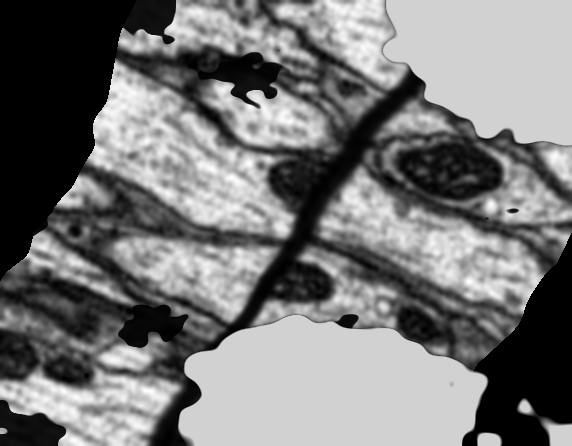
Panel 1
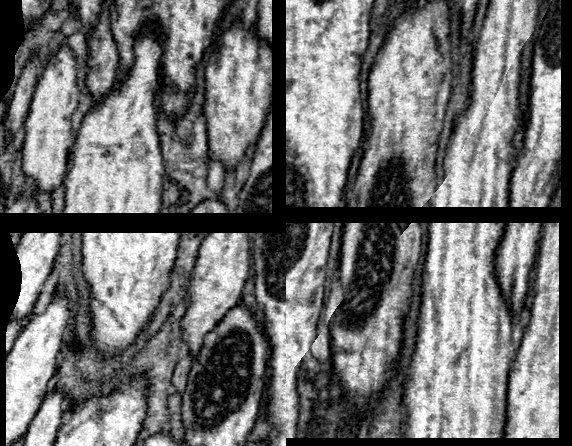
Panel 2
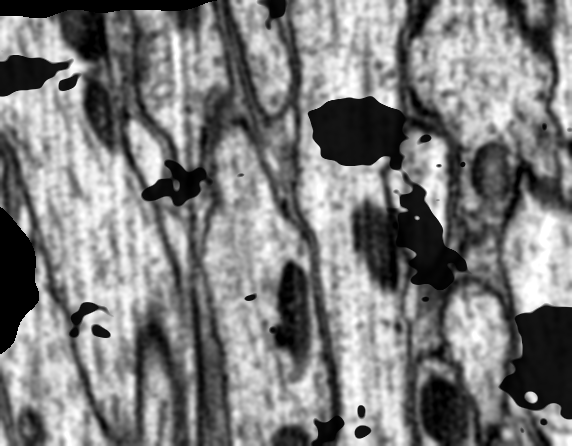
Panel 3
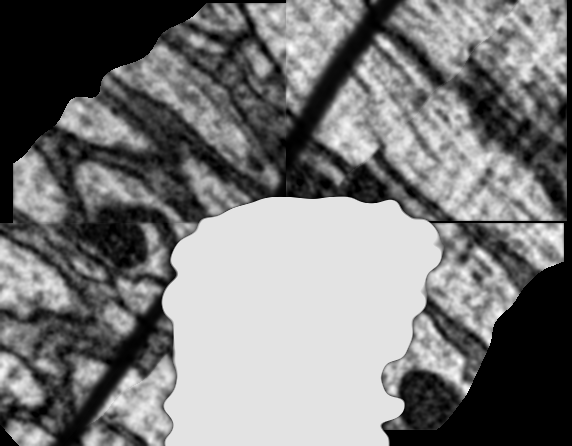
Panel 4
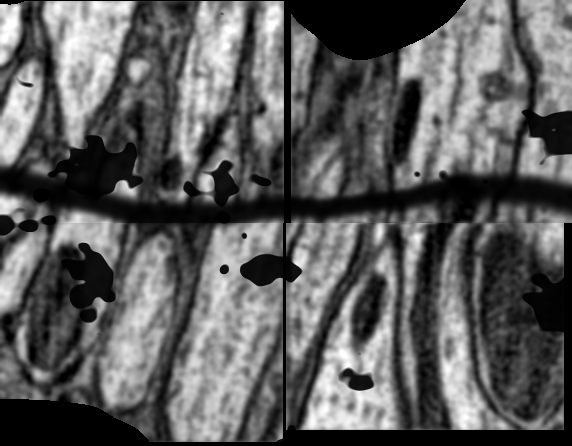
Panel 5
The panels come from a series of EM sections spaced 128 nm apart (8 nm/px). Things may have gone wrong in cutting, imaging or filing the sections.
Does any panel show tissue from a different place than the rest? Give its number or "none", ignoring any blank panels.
none

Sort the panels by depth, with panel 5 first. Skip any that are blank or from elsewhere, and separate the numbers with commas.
5, 4, 2, 1, 3

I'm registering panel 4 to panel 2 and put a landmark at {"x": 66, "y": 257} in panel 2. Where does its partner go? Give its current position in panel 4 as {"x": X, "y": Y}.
{"x": 42, "y": 412}

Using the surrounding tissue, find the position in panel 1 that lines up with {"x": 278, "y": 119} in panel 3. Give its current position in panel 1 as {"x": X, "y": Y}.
{"x": 164, "y": 220}

